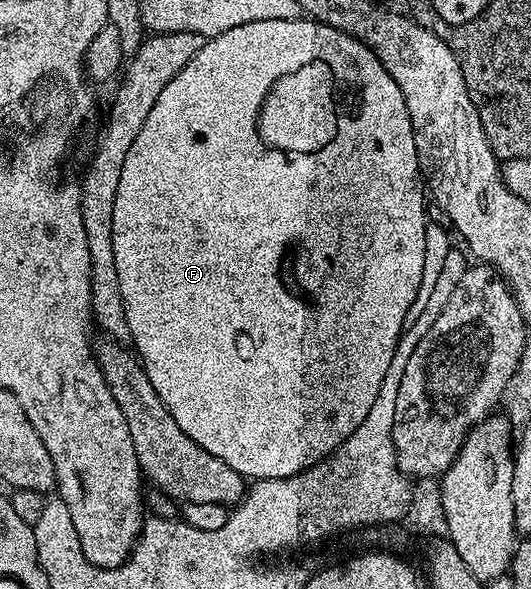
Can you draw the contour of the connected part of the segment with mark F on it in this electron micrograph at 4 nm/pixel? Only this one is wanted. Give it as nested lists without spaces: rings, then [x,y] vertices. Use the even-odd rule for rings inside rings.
[[[308,17],[283,21],[247,21],[247,25],[239,25],[208,38],[196,57],[163,87],[158,100],[151,107],[151,113],[147,113],[147,121],[143,121],[143,129],[139,129],[135,141],[131,141],[131,152],[135,153],[135,163],[137,159],[137,172],[127,169],[119,177],[121,184],[119,189],[115,189],[113,214],[114,232],[120,238],[122,235],[125,240],[122,243],[121,240],[114,242],[113,248],[129,339],[132,350],[141,360],[141,368],[147,373],[151,385],[155,385],[159,401],[163,401],[171,417],[175,417],[175,425],[179,425],[179,429],[183,429],[183,433],[187,433],[187,437],[191,437],[195,445],[207,449],[207,453],[219,457],[219,461],[227,461],[227,465],[231,465],[235,473],[241,474],[241,467],[261,467],[261,471],[269,467],[269,471],[285,471],[285,477],[299,473],[297,467],[301,469],[301,447],[305,447],[309,439],[316,439],[313,447],[319,447],[325,437],[327,425],[323,409],[333,407],[333,399],[325,387],[337,387],[340,383],[343,391],[349,389],[349,397],[353,399],[369,385],[383,385],[383,377],[387,377],[387,365],[391,365],[395,345],[422,294],[421,282],[425,279],[427,191],[423,186],[421,166],[417,160],[415,133],[411,129],[407,101],[403,101],[399,85],[395,85],[391,73],[383,69],[375,52],[346,31]],[[269,73],[289,73],[289,77],[285,77],[275,87],[273,105],[269,105]],[[173,207],[177,207],[177,219],[181,219],[181,227],[177,227],[177,231],[181,231],[181,247],[189,247],[189,239],[193,239],[193,227],[189,227],[189,223],[201,223],[201,227],[217,227],[217,223],[221,223],[221,215],[229,219],[229,237],[225,247],[214,251],[173,251],[173,243],[169,243],[169,227],[161,227],[161,223],[173,223]],[[295,292],[305,292],[306,295],[315,297],[315,302],[307,303],[304,299],[295,299]],[[339,307],[345,307],[345,314],[337,311]],[[339,347],[355,353],[353,359],[341,357],[341,363],[345,363],[345,360],[349,360],[349,363],[353,361],[353,367],[357,367],[359,371],[351,377],[336,375],[338,381],[335,381],[334,378],[329,379],[331,375],[329,371],[325,371],[325,367],[333,367],[333,355],[337,355]],[[165,351],[188,351],[194,358],[183,363],[165,363]],[[197,357],[201,357],[201,367],[233,367],[226,358],[231,358],[233,363],[237,363],[237,367],[241,367],[241,363],[249,363],[249,357],[261,359],[261,363],[249,363],[249,367],[253,367],[253,371],[249,371],[249,387],[217,387],[217,391],[197,391]],[[305,403],[313,403],[313,407],[321,409],[313,411],[313,423],[305,423],[305,411],[301,411]],[[269,451],[277,451],[277,455],[269,459]]]

